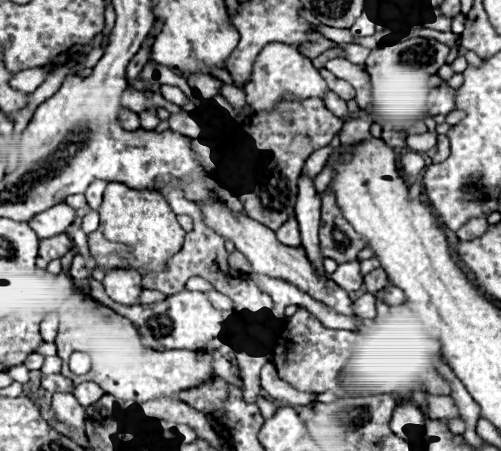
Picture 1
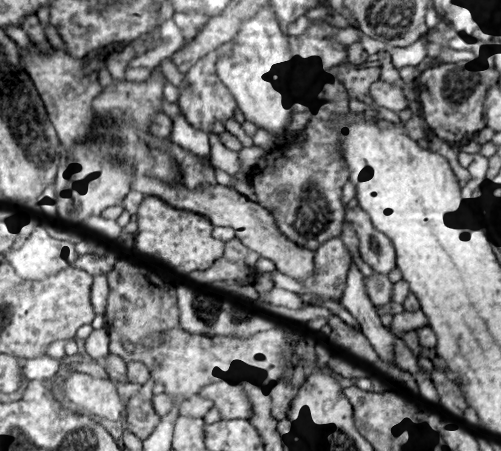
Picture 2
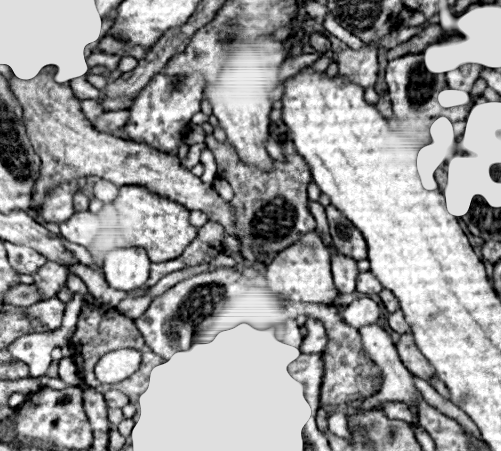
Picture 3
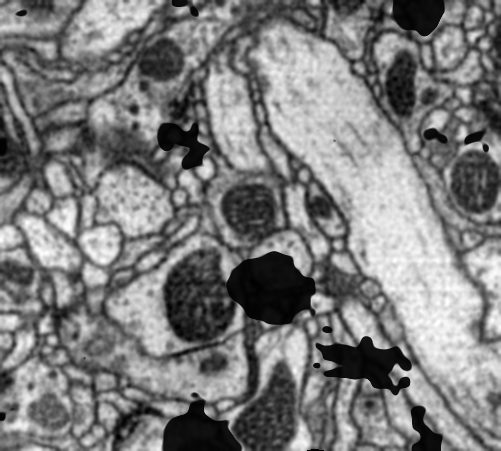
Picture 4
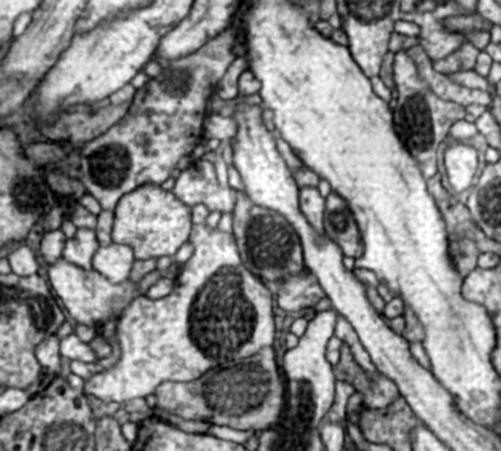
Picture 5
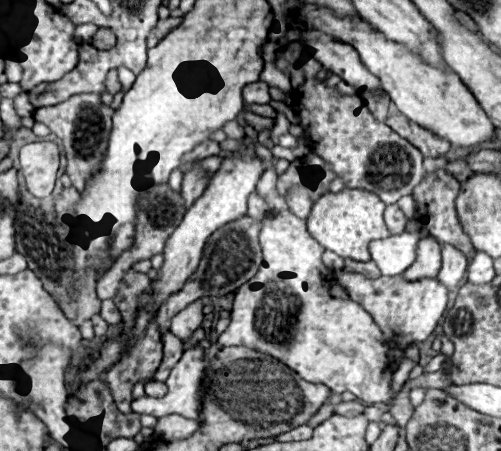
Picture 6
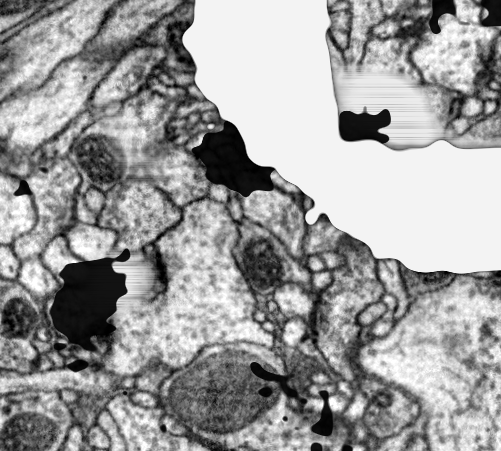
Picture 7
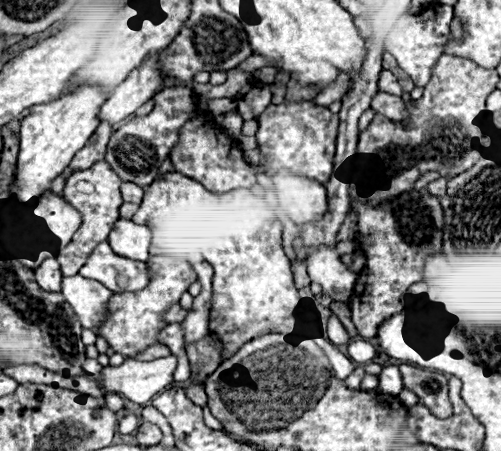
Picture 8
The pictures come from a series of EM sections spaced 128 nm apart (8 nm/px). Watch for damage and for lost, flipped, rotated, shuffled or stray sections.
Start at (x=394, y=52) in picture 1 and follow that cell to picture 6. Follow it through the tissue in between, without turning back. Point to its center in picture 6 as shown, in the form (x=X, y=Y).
(x=83, y=124)

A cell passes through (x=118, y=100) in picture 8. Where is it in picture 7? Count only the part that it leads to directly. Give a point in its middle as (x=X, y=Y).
(x=130, y=74)

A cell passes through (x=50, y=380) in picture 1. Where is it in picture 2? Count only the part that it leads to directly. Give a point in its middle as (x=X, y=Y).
(x=116, y=370)

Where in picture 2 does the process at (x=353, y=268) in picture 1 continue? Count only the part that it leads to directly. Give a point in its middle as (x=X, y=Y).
(x=379, y=288)

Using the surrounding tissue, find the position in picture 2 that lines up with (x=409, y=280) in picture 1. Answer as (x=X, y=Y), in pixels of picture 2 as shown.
(x=448, y=300)

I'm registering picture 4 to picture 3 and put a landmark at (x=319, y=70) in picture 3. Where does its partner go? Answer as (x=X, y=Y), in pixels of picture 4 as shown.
(x=302, y=50)

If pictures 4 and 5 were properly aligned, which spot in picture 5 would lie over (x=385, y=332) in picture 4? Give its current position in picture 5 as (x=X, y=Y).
(x=405, y=351)

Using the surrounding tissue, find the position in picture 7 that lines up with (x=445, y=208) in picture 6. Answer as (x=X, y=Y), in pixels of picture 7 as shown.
(x=42, y=197)

